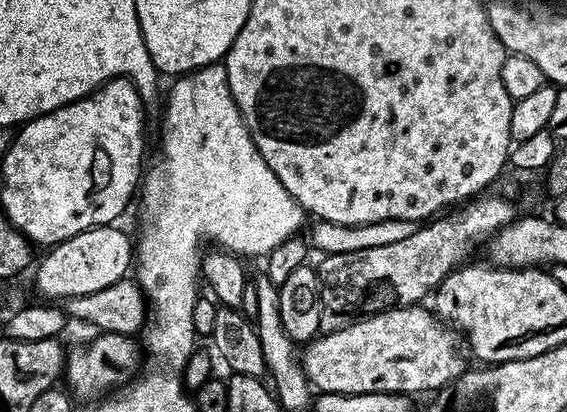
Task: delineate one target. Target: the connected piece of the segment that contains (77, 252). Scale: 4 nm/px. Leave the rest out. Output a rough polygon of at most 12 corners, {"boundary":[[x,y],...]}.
{"boundary":[[119,225],[60,242],[36,286],[67,300],[129,277],[134,242]]}

